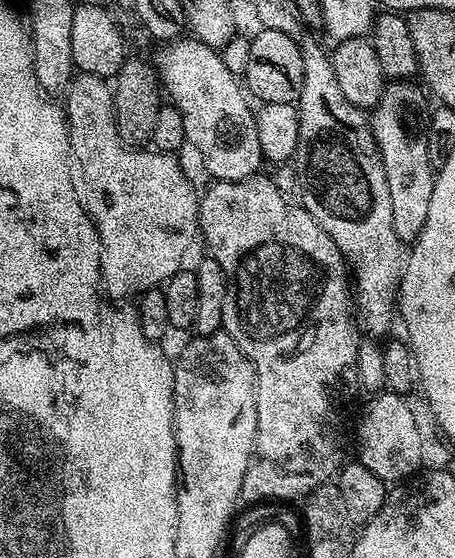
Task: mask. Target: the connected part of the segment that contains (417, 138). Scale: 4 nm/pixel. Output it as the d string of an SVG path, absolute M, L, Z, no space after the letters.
M409 80L390 81L379 104L371 111L373 138L383 160L387 192L391 192L391 224L395 224L395 236L407 244L416 242L419 232L423 232L423 224L427 224L427 207L431 204L435 177L435 167L428 159L427 122L423 116L421 119L425 98L413 84Z

